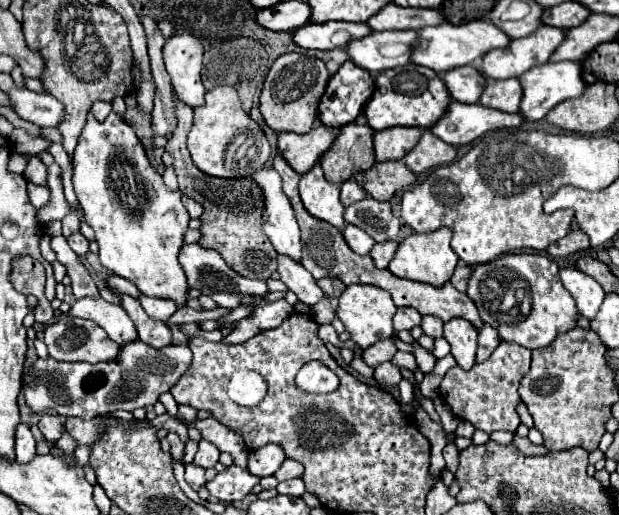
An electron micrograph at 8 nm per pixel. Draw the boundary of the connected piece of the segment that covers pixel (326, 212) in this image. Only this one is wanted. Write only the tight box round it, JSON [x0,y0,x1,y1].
[300,164,346,230]

